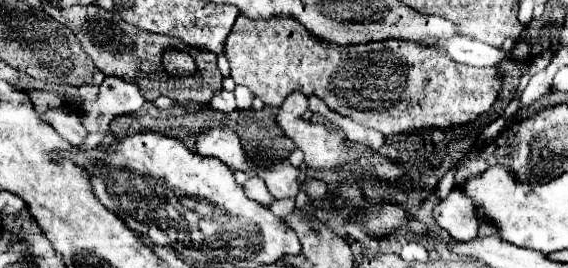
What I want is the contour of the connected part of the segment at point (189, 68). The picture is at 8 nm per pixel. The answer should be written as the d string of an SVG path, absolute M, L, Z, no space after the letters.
M167 47L163 51L161 63L163 63L165 73L169 73L173 77L185 77L185 75L193 75L197 71L193 57L187 51L181 51L175 47Z

